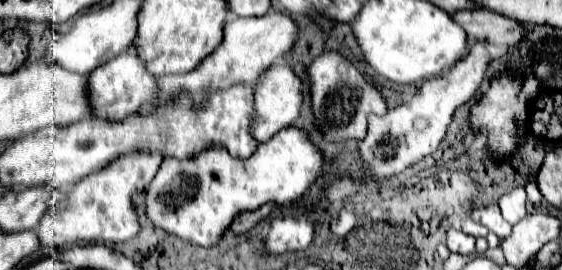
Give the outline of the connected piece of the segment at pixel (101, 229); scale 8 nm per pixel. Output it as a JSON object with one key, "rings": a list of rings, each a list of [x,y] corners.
{"rings":[[[124,156],[104,168],[104,172],[96,172],[96,176],[86,176],[80,180],[64,204],[54,206],[44,214],[38,226],[42,246],[66,248],[78,240],[116,244],[136,238],[140,234],[140,220],[132,196],[146,190],[146,186],[154,180],[160,164],[160,156]]]}

